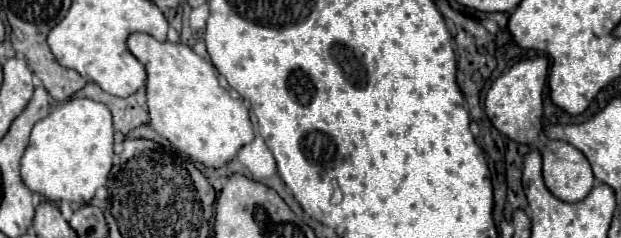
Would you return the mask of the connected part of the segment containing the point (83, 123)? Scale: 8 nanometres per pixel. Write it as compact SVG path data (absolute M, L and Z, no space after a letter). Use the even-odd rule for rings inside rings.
M70 98L40 120L30 144L22 156L20 172L24 184L48 200L66 200L74 204L88 204L96 190L108 182L114 156L114 128L112 114L106 104L90 98Z

